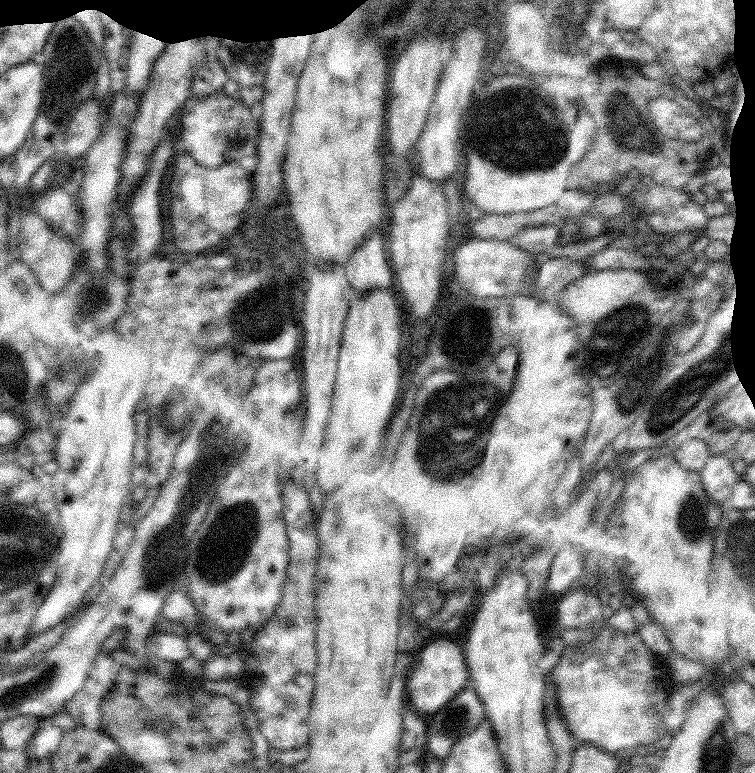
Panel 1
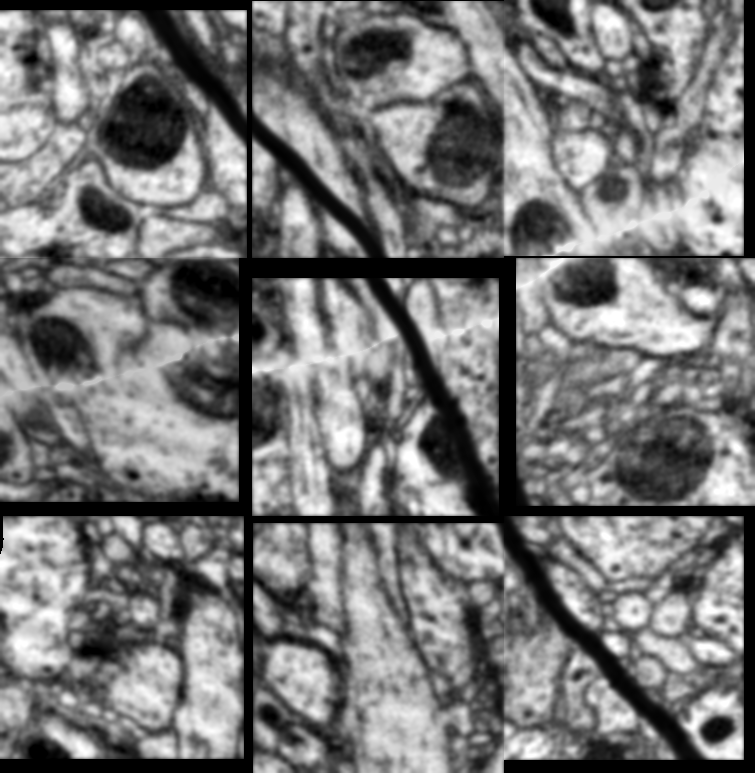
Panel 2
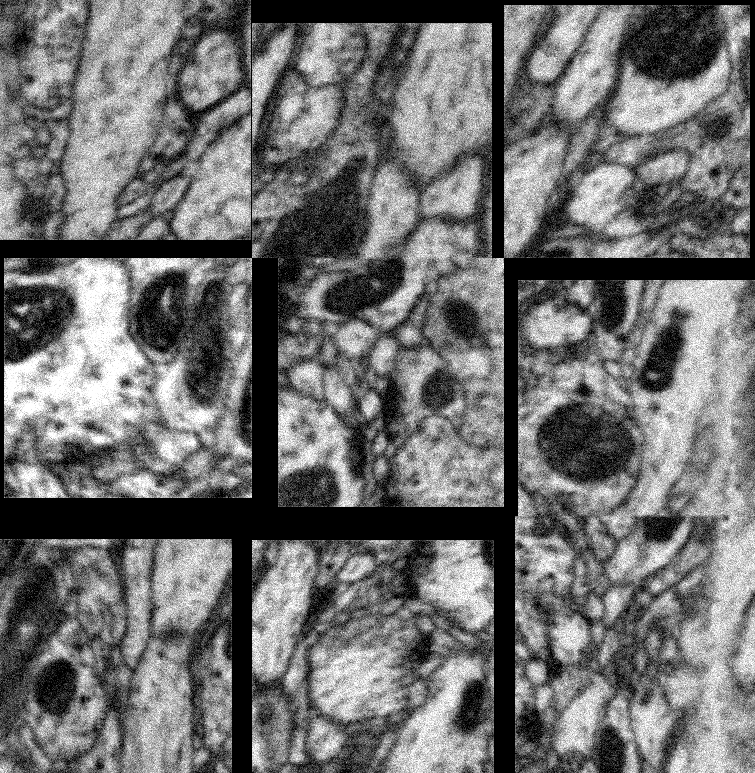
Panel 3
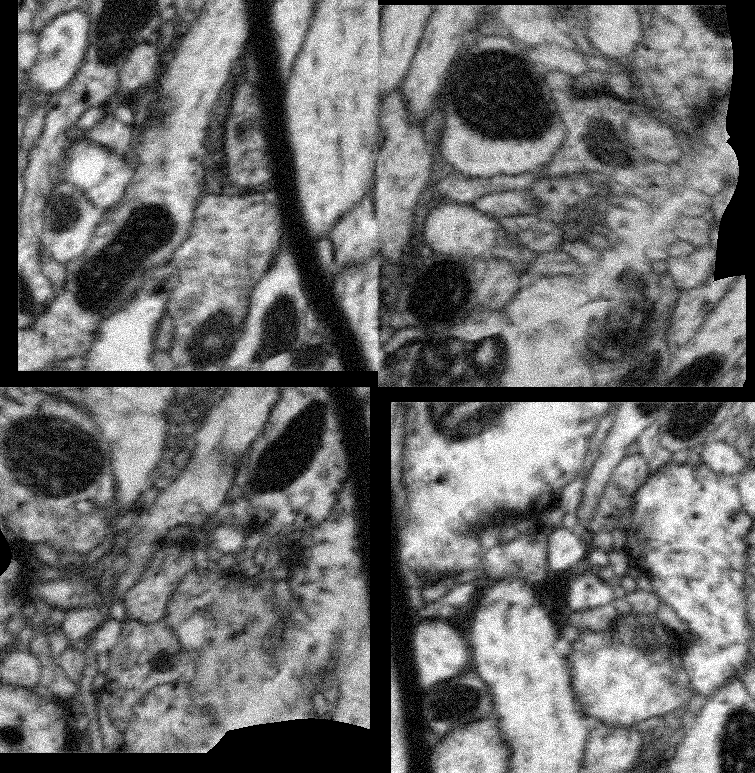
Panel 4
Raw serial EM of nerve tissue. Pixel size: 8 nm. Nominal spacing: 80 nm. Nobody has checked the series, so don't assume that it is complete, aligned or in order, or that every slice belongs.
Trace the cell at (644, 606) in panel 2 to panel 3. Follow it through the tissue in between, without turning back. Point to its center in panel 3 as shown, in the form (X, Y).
(352, 341)

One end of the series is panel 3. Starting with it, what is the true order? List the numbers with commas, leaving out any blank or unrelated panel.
3, 1, 4, 2

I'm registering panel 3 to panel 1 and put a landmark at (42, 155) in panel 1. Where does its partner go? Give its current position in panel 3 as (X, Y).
(682, 577)

